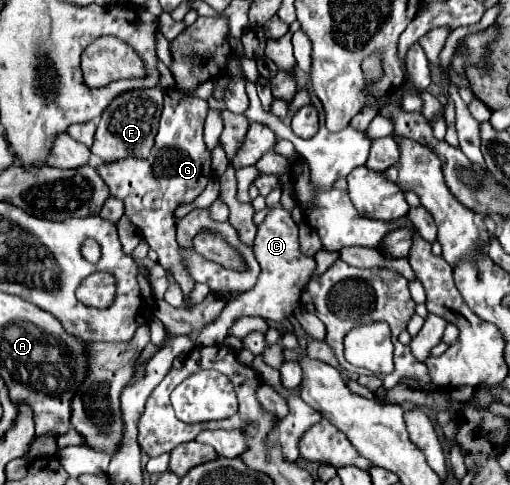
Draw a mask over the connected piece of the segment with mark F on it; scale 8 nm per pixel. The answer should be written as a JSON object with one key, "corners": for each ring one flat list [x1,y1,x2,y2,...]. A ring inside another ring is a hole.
{"corners":[[158,87,128,91,120,97,116,97,116,101,112,101,112,105,108,105,108,109,104,111,104,115,98,123,92,153,98,155,100,161,106,165,112,161,116,163,130,155,146,159,150,155,150,149,154,147,154,137,156,137,160,113,162,113,162,97,164,97,164,91]]}

